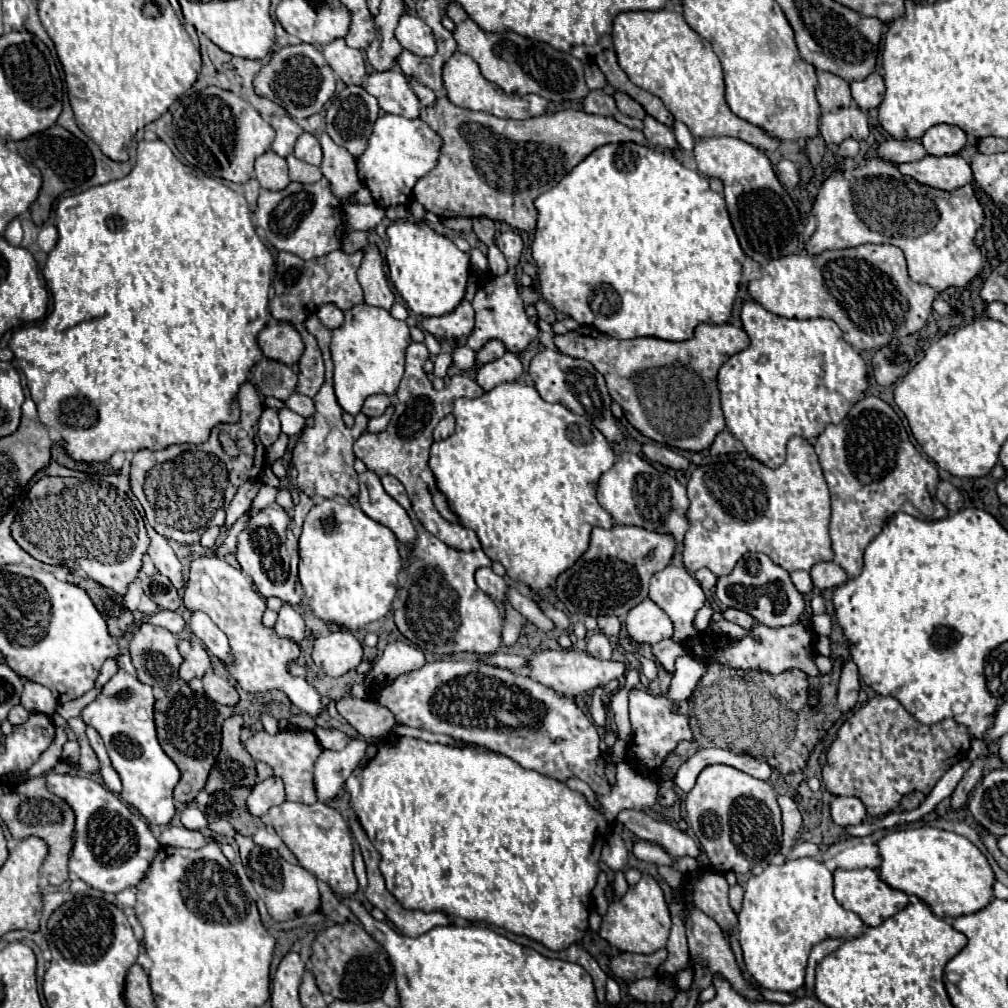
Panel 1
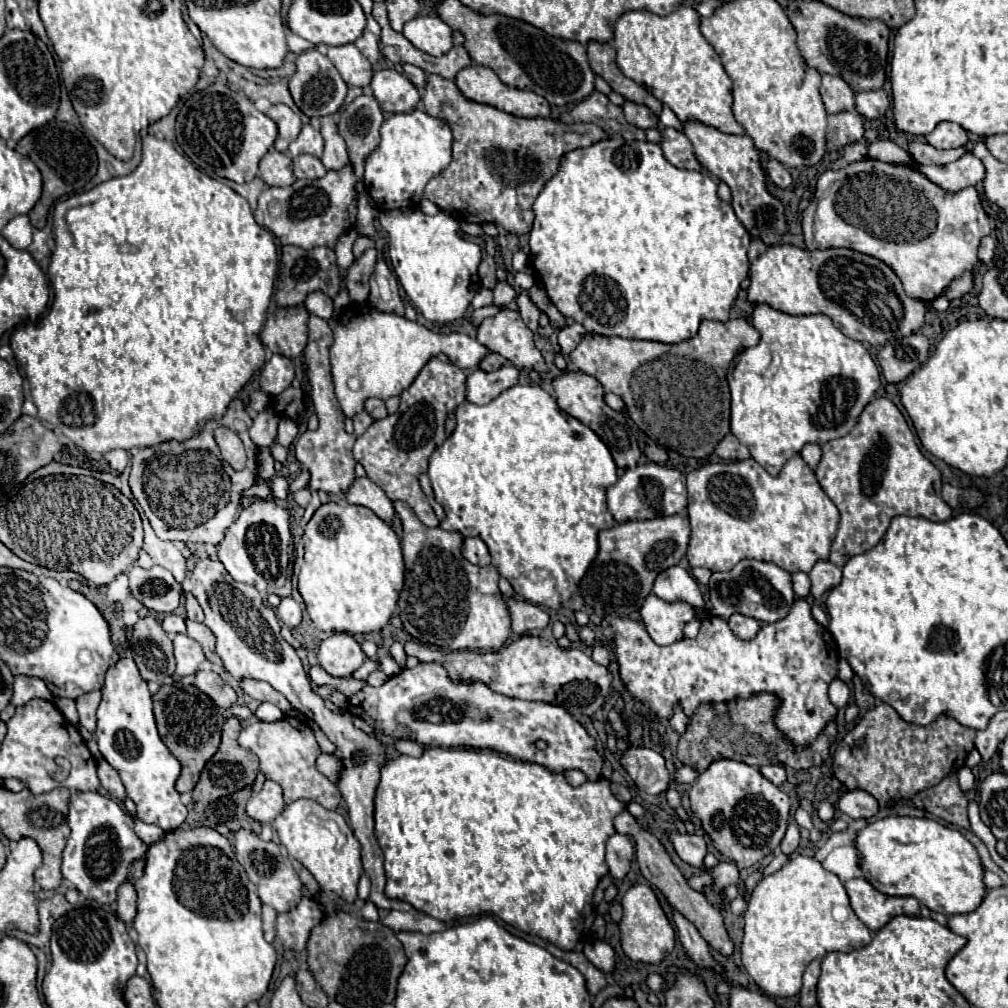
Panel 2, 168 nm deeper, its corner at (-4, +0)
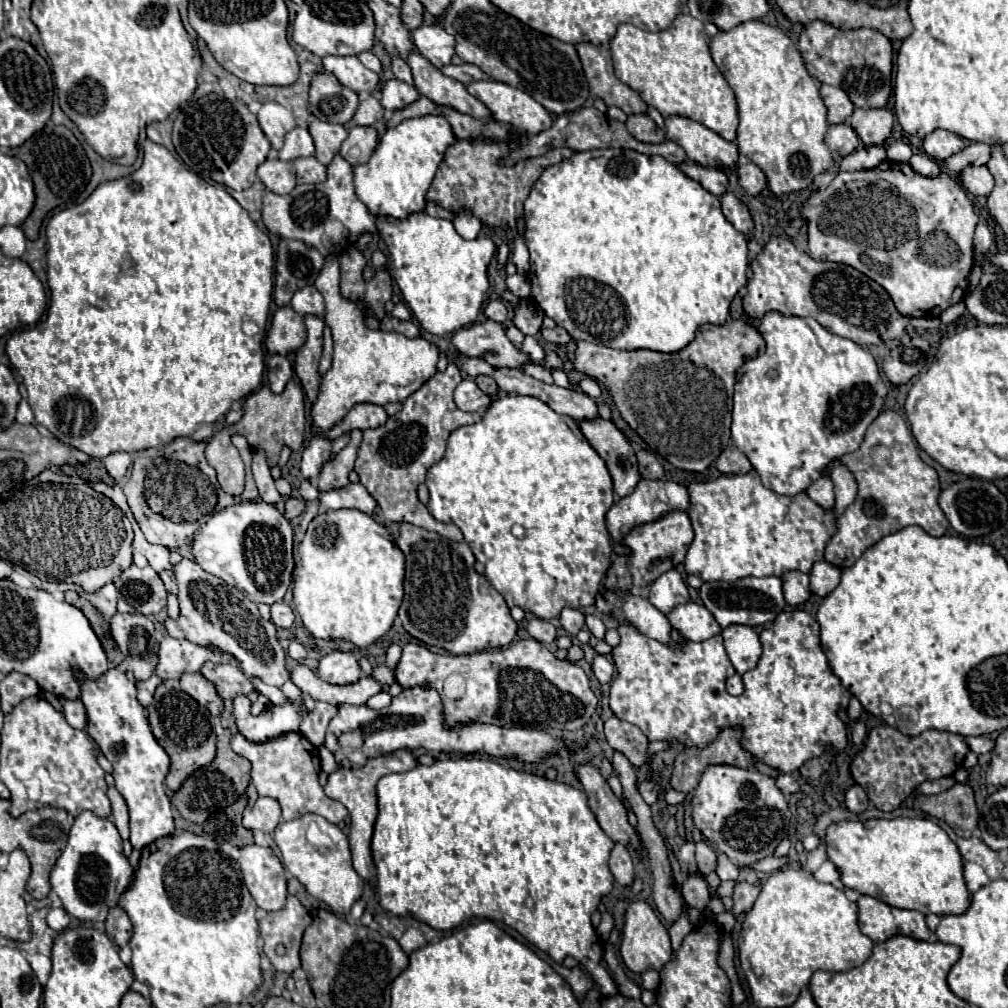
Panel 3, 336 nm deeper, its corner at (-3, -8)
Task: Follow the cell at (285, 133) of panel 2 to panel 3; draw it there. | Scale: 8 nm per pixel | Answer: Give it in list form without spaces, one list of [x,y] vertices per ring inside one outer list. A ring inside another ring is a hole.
[[[265,102],[257,112],[257,120],[275,150],[283,146],[285,136],[297,126],[293,114],[277,102]]]

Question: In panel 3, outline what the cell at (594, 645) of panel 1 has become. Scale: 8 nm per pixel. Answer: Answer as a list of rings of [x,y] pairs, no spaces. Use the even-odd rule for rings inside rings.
[[[597,654],[591,666],[593,666],[593,674],[597,676],[597,680],[601,684],[607,684],[607,682],[613,680],[613,664],[611,664],[611,660],[607,656]]]

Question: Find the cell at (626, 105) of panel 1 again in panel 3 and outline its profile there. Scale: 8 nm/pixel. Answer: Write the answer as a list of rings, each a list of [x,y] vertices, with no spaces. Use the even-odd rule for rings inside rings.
[[[639,114],[639,116],[629,116],[625,122],[627,130],[641,142],[663,142],[665,140],[665,132],[661,128],[657,128],[657,124],[647,116],[647,114]]]

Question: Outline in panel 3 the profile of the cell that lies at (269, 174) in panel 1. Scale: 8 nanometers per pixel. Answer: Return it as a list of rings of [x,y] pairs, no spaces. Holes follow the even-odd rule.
[[[267,158],[257,168],[257,176],[265,184],[265,188],[275,194],[289,194],[295,188],[293,162],[283,162],[279,158]]]

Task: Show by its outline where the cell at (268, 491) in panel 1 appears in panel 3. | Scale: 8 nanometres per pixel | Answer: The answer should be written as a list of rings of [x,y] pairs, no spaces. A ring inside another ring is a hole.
[[[313,438],[309,448],[303,452],[301,478],[313,482],[321,470],[321,464],[329,458],[329,454],[331,454],[331,442],[325,438]]]

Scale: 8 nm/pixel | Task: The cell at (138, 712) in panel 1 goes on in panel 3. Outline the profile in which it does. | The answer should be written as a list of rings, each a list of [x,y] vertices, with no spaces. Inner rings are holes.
[[[111,668],[105,676],[101,676],[101,680],[91,682],[83,676],[77,678],[81,680],[81,702],[85,704],[89,718],[87,734],[95,740],[95,744],[113,764],[115,788],[121,792],[129,806],[133,848],[145,848],[157,838],[171,836],[175,830],[175,820],[165,786],[171,762],[149,728],[145,708],[137,700],[135,682],[117,668]]]

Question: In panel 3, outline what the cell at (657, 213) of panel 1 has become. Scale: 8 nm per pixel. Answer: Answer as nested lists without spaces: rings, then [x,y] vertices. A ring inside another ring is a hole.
[[[609,148],[609,150],[587,150],[575,152],[571,158],[561,160],[555,166],[545,168],[545,172],[535,182],[529,198],[525,200],[525,244],[531,254],[529,282],[533,286],[531,298],[543,308],[543,312],[565,328],[573,340],[587,340],[607,348],[619,350],[657,350],[657,352],[679,352],[693,338],[701,324],[725,324],[729,316],[729,306],[741,286],[747,284],[747,240],[735,226],[723,216],[721,202],[715,194],[705,190],[699,182],[687,178],[675,164],[667,162],[663,156],[647,156],[635,150]]]

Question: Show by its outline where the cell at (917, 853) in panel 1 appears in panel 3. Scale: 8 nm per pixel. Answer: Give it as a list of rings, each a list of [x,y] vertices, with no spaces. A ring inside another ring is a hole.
[[[893,818],[893,820],[865,820],[865,822],[839,822],[827,828],[827,854],[841,870],[841,880],[847,888],[873,896],[889,906],[927,912],[937,916],[965,914],[971,906],[971,894],[963,876],[963,858],[953,840],[927,818]]]

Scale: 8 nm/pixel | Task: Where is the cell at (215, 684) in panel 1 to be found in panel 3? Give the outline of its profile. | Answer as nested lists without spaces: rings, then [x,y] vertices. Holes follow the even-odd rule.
[[[183,674],[181,676],[181,690],[193,696],[201,706],[205,706],[213,716],[223,712],[223,700],[217,694],[215,686],[203,674]]]

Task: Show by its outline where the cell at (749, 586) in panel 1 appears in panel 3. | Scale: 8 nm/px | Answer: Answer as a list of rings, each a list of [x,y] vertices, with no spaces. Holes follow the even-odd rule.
[[[777,576],[767,578],[741,578],[737,582],[705,582],[699,590],[705,608],[713,614],[721,628],[729,624],[745,624],[745,626],[761,626],[773,622],[785,608],[787,602],[783,598],[783,582]]]

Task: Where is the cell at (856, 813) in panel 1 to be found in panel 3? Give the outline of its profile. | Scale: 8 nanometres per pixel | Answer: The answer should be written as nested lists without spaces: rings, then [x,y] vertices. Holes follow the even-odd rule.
[[[853,786],[847,790],[845,794],[845,804],[847,804],[847,810],[853,812],[853,814],[861,814],[867,810],[869,806],[869,800],[867,800],[867,794],[861,790],[861,786]]]

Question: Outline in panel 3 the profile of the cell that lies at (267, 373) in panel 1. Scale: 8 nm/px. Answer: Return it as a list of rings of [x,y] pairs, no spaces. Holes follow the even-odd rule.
[[[271,356],[267,364],[267,378],[269,378],[269,388],[275,394],[281,394],[287,386],[287,382],[293,376],[293,366],[285,356]]]

